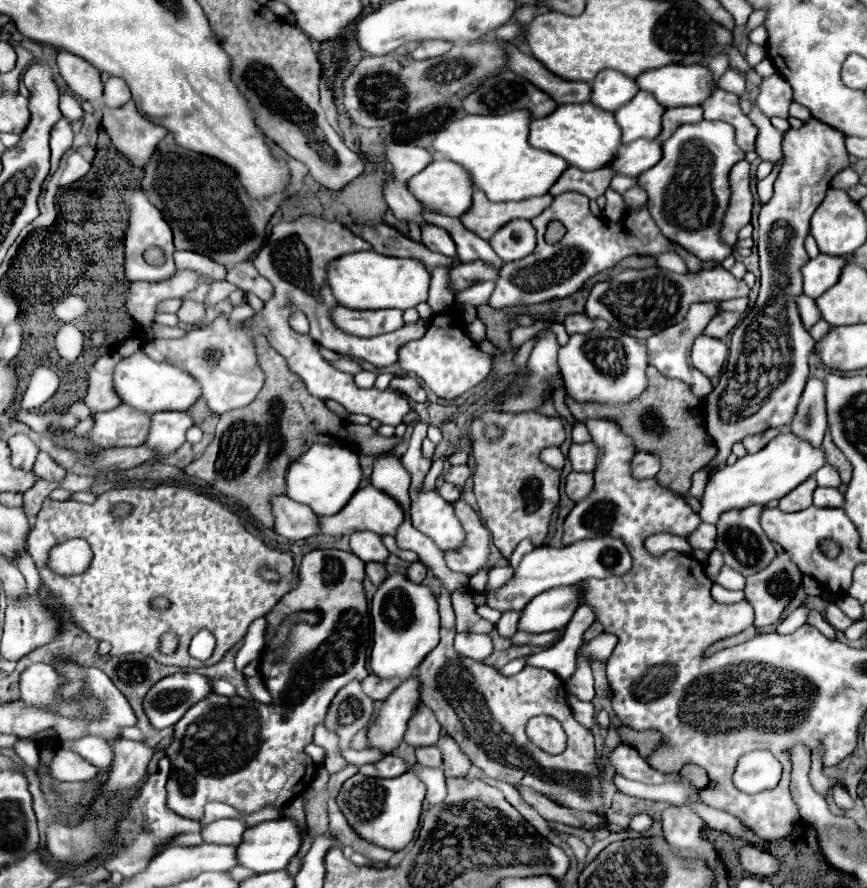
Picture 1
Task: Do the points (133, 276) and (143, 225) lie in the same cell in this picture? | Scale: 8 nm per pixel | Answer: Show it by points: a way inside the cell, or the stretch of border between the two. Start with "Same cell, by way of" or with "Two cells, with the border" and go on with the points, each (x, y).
Same cell, by way of (135, 251)

